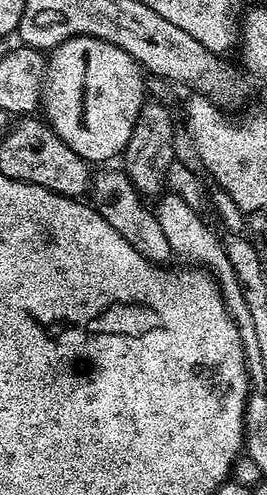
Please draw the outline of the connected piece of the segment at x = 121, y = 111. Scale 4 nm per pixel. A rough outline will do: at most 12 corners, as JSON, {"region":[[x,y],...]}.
{"region":[[124,49],[49,52],[41,114],[86,163],[123,154],[147,100]]}

